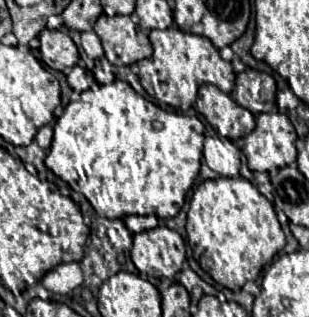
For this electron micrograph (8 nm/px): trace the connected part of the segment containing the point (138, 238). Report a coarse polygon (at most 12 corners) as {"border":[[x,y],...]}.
{"border":[[169,227],[133,237],[141,277],[175,279],[185,241]]}

